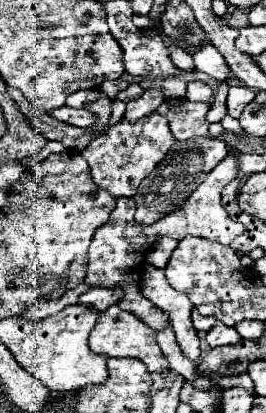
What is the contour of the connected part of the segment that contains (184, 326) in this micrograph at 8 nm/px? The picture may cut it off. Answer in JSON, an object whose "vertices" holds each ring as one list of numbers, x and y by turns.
{"vertices":[[145,265,141,279,141,293,151,299,159,309,163,309,171,317,171,325,177,335,177,343,183,353,197,363,199,357,199,337,191,325,191,301,185,293,175,291,167,285,163,269,153,269,153,265]]}

